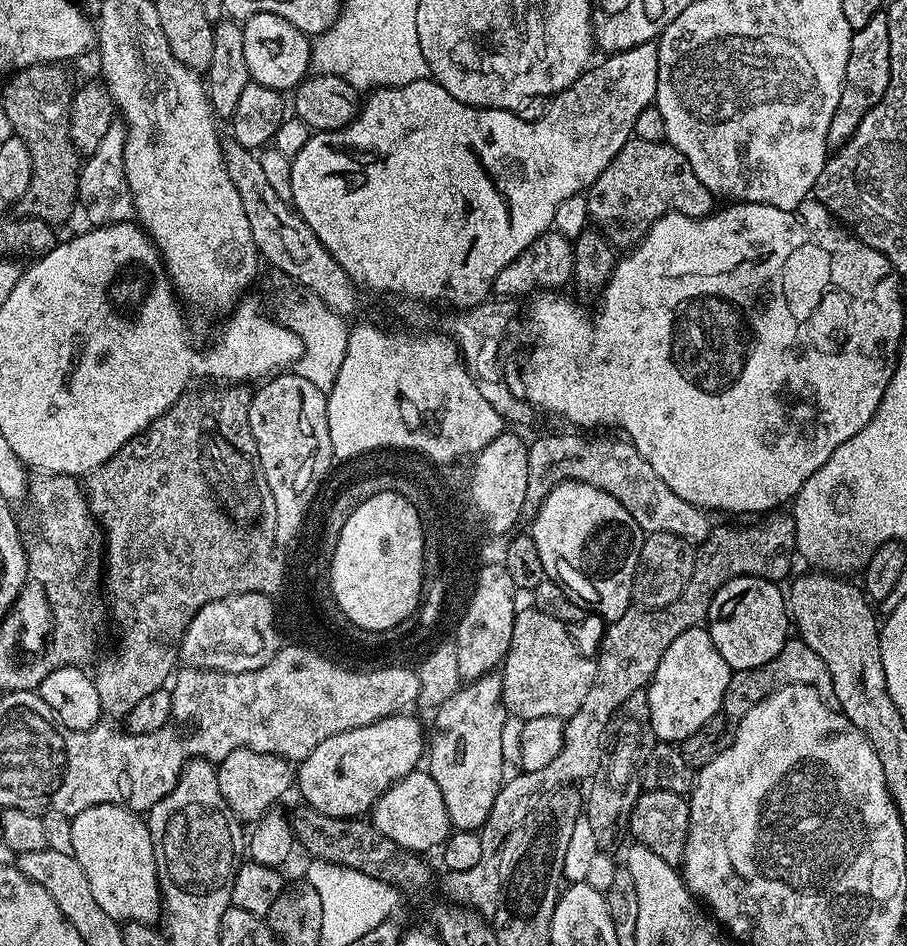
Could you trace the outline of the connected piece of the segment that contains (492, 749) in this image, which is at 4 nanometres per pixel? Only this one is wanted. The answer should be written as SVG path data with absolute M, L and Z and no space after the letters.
M493 670L479 676L477 680L467 681L456 691L454 698L446 698L446 702L435 709L434 716L436 725L430 728L430 743L426 748L426 771L434 778L434 782L438 782L438 790L442 790L442 802L446 802L446 812L453 829L457 832L477 831L486 822L486 818L490 818L494 798L498 798L506 779L502 726L508 721L509 715L502 698L500 672Z

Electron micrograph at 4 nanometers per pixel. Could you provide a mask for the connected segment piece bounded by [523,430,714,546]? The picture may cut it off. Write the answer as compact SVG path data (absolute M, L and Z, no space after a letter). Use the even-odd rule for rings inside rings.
M564 430L561 436L540 436L536 441L528 444L528 481L526 482L526 502L523 515L531 518L536 515L541 502L550 494L554 486L563 480L577 480L583 484L594 486L606 494L610 494L638 522L644 533L669 532L678 538L686 539L693 546L703 544L714 527L713 521L708 521L709 513L703 508L695 508L686 498L678 498L658 478L654 466L638 454L638 450L627 439L603 440L603 435L577 434L572 430ZM580 435L580 436L575 436Z

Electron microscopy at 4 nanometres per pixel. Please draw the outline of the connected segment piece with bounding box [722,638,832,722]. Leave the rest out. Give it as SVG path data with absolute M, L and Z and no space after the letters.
M790 638L785 642L780 653L770 662L750 670L733 671L730 686L726 686L723 715L729 721L738 722L754 705L762 702L762 698L771 694L776 687L781 688L787 684L810 684L821 694L831 693L832 690L832 679L830 670L826 670L826 662L822 662L822 658L818 658L818 654L814 654L814 650L810 650L810 646L806 646L806 642L799 638Z

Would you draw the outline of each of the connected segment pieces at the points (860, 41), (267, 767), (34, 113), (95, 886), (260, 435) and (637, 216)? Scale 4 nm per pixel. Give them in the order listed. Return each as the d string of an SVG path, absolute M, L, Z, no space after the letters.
M882 10L862 26L862 30L852 33L850 42L850 58L846 62L846 78L844 89L838 102L838 110L834 110L834 118L830 122L829 145L833 149L842 147L856 132L856 127L862 122L862 118L868 113L869 108L874 107L886 94L890 82L890 34L888 33L888 13Z
M239 748L216 764L216 777L218 778L218 790L222 790L222 798L230 806L237 820L241 822L255 822L269 811L294 784L294 768L289 761L280 756L271 756L255 752L249 748Z
M33 64L31 68L22 68L7 81L4 88L2 106L6 110L6 118L10 122L13 133L26 142L30 150L30 158L34 162L34 174L30 178L30 186L26 194L18 201L20 216L38 218L42 222L53 226L61 226L72 216L72 211L78 208L78 182L82 167L81 153L72 145L70 130L68 129L68 108L72 105L74 83L63 72L63 67L51 64Z
M99 804L82 810L77 816L71 817L72 855L75 856L78 866L86 874L86 882L90 882L90 890L98 906L110 914L117 922L142 922L155 925L162 916L162 901L160 898L160 883L156 877L156 859L152 835L147 823L130 808L123 804Z
M292 370L265 379L257 388L260 389L255 389L255 391L252 392L252 401L250 402L250 430L254 434L256 456L260 460L262 474L270 486L270 494L274 494L274 506L276 507L276 532L280 537L281 542L283 542L288 540L289 536L293 536L293 534L297 533L297 525L300 524L300 516L303 515L304 507L308 503L308 498L312 494L312 489L316 487L316 482L320 480L321 473L323 473L324 469L328 466L330 431L330 422L328 421L328 398L325 392L318 390L317 386L308 382L306 378L296 375L295 371Z
M637 138L629 140L622 150L618 150L610 166L598 174L586 195L589 221L620 250L639 244L650 226L654 226L654 222L667 212L706 216L714 208L712 192L698 182L698 174L694 174L690 162L686 162L684 155L673 144Z

